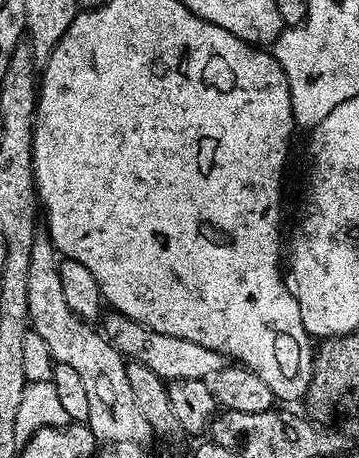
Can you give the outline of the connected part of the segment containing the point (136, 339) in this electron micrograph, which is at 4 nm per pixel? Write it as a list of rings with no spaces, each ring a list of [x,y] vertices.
[[[113,310],[101,317],[100,328],[110,345],[113,346],[127,361],[135,360],[148,370],[156,370],[164,381],[197,380],[209,381],[220,370],[228,366],[227,357],[221,356],[216,350],[208,350],[208,346],[200,346],[200,342],[188,342],[188,338],[172,338],[172,334],[160,334],[132,318]]]

